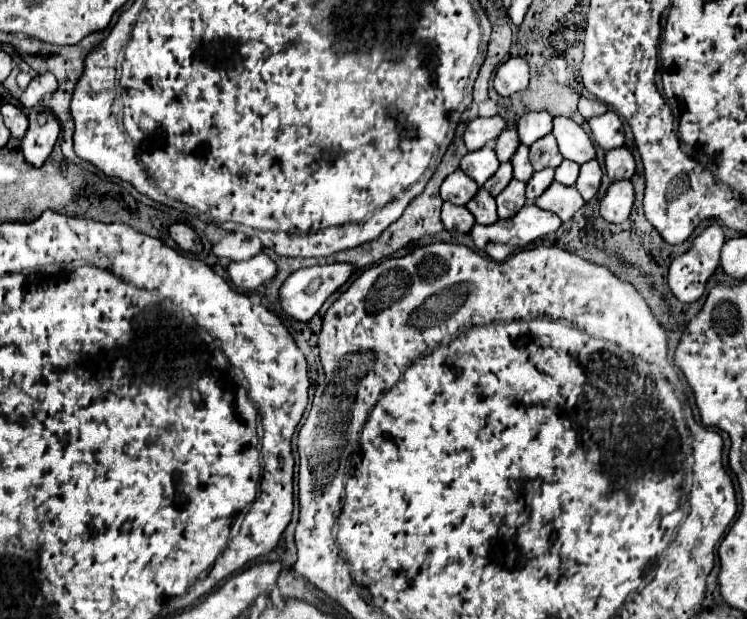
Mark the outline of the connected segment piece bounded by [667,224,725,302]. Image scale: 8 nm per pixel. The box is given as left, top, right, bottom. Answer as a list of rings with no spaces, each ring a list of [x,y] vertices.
[[[719,224],[707,226],[691,244],[691,248],[673,258],[669,266],[669,288],[681,302],[695,302],[705,290],[705,282],[717,270],[719,252],[725,236]]]

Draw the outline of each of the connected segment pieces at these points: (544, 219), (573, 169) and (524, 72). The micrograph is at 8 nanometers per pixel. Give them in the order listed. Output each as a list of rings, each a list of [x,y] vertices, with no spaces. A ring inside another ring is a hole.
[[[525,204],[513,218],[507,218],[507,220],[501,220],[501,218],[499,218],[495,224],[489,224],[489,226],[473,224],[473,228],[471,228],[469,234],[471,234],[473,244],[475,244],[475,248],[477,248],[479,252],[483,252],[483,254],[487,254],[489,258],[501,262],[501,260],[505,260],[507,256],[515,254],[517,250],[525,248],[527,244],[535,242],[537,238],[555,232],[561,224],[563,224],[563,222],[561,222],[561,218],[559,218],[557,214],[547,212],[547,210],[541,210],[541,208],[537,208],[535,204]]]
[[[563,160],[557,168],[555,168],[555,180],[565,184],[565,186],[575,186],[575,180],[579,176],[579,164],[577,162],[569,162]]]
[[[509,58],[495,72],[493,86],[501,96],[525,90],[529,84],[529,64],[523,58]]]

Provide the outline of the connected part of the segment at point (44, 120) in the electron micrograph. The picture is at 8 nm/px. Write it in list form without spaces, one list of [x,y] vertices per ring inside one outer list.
[[[33,112],[29,114],[29,128],[21,138],[21,150],[25,160],[33,166],[41,166],[51,154],[53,144],[59,136],[59,122],[51,112]]]

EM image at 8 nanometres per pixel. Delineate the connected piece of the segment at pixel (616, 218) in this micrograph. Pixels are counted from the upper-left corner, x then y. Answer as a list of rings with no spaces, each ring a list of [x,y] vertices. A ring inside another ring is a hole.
[[[629,180],[611,182],[603,200],[601,200],[601,216],[607,222],[625,222],[631,214],[633,206],[633,186]]]

